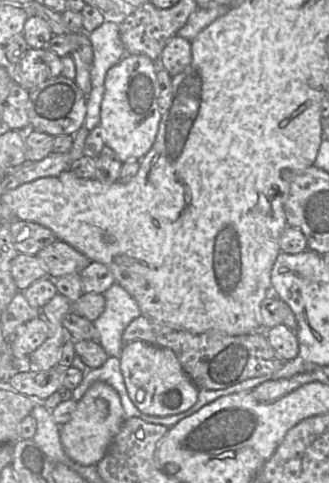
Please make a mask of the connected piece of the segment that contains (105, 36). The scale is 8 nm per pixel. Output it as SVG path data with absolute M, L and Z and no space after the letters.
M105 20L102 25L88 33L92 50L91 92L87 96L87 113L84 127L92 131L100 125L101 104L105 92L107 71L126 55L121 41L119 23Z

